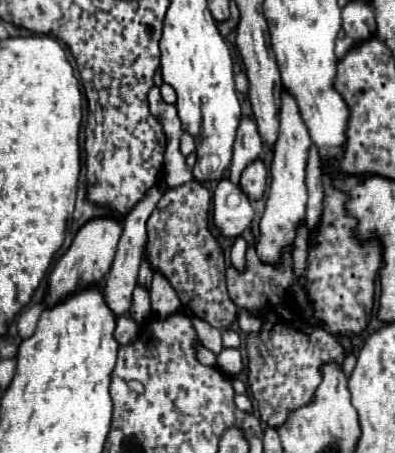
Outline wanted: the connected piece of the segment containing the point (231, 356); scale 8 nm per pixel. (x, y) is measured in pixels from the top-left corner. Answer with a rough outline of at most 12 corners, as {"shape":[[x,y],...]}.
{"shape":[[224,349],[218,355],[218,367],[226,375],[242,373],[240,351]]}

